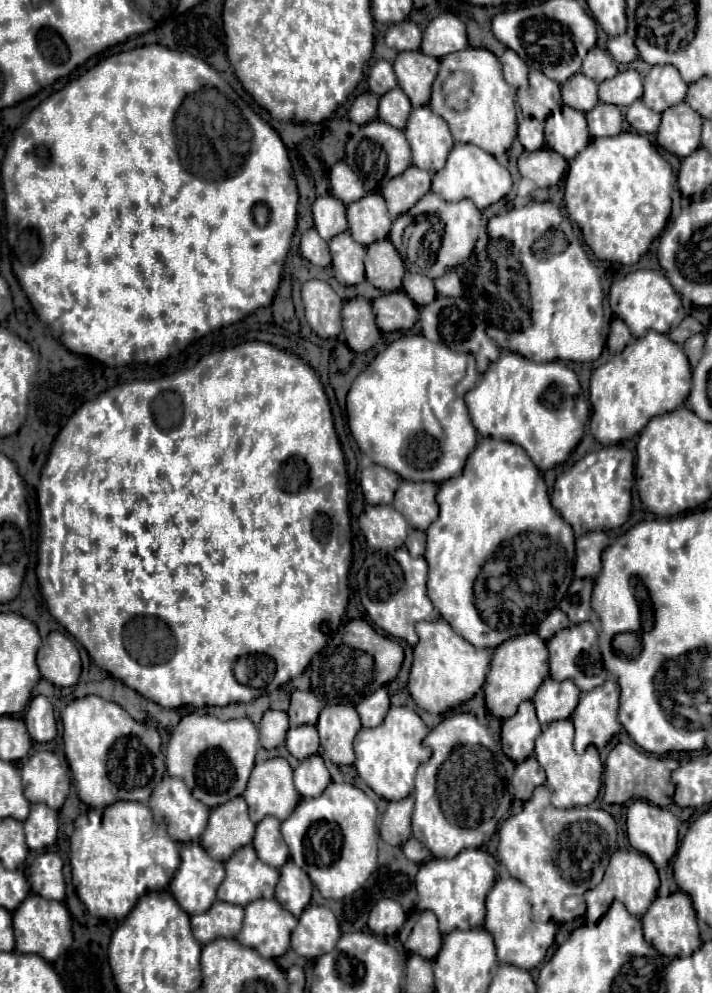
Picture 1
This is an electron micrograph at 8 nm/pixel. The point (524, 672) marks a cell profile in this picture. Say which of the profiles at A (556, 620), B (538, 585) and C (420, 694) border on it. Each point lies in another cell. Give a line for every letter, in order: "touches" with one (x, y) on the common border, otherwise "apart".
A: touches (541, 637)
B: touches (513, 637)
C: touches (488, 669)

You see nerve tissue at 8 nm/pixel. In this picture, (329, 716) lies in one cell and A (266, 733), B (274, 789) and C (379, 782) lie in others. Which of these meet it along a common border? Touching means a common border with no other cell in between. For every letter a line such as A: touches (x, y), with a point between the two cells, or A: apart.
A: apart
B: apart
C: touches (353, 747)

